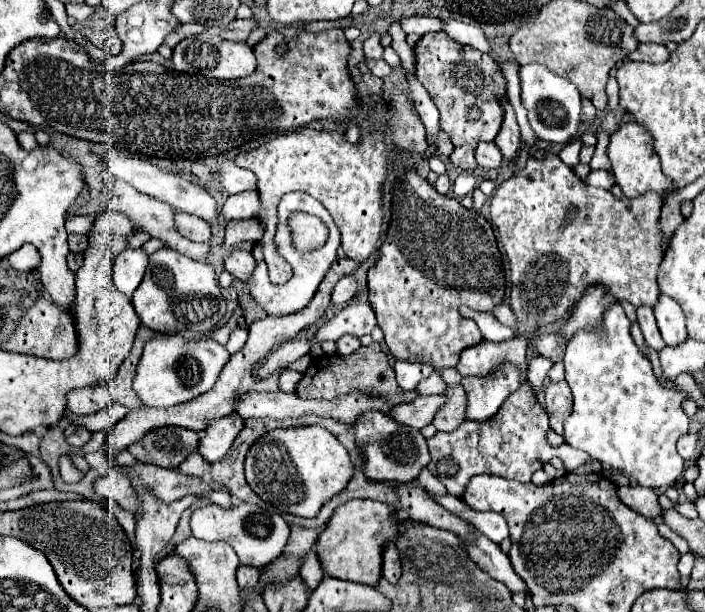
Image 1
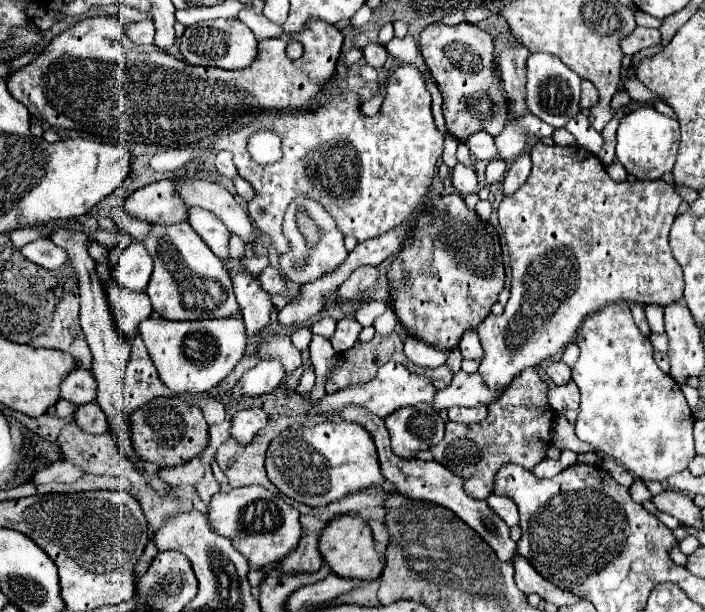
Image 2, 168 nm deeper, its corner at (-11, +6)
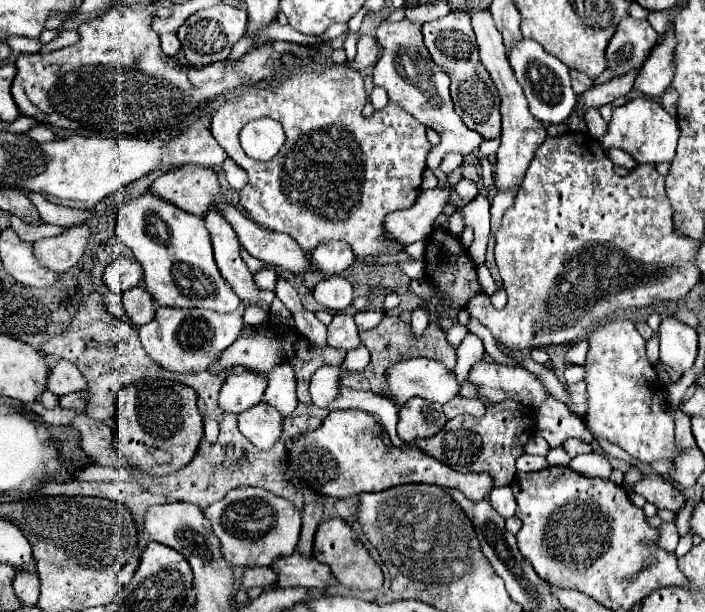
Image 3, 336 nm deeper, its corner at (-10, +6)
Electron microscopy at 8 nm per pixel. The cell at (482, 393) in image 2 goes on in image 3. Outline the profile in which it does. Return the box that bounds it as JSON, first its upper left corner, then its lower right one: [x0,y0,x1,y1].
[468,362,550,408]

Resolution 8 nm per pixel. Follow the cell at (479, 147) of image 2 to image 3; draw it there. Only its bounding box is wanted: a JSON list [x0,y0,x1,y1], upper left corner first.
[372,18,482,170]

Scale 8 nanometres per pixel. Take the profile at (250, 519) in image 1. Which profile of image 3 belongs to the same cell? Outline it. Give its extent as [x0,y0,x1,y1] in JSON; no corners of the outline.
[202,486,300,566]

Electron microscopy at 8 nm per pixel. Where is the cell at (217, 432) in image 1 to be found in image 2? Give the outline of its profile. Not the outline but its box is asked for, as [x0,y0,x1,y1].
[229,408,267,444]

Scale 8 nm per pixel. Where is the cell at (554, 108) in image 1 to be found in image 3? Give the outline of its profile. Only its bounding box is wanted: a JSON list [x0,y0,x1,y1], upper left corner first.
[508,38,576,124]

